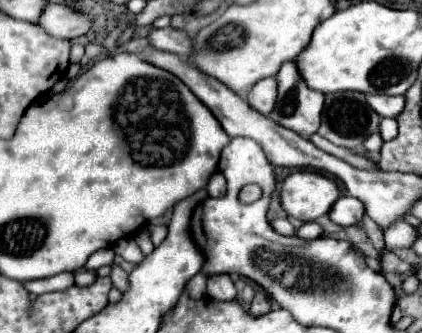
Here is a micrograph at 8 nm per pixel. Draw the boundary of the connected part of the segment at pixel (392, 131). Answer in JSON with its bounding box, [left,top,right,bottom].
[380,118,398,140]

